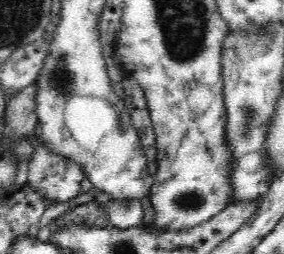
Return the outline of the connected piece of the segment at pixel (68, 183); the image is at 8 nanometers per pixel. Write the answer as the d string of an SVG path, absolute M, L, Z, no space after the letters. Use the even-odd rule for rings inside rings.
M38 144L29 159L27 182L45 202L56 204L82 194L81 181L85 178L77 162L52 154L43 144Z

